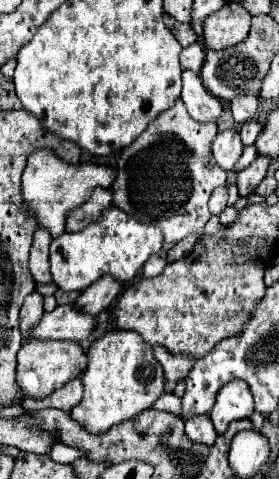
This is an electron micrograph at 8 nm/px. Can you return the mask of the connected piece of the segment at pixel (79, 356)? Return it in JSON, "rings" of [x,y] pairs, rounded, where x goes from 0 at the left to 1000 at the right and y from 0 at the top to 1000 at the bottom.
{"rings":[[[100,712],[65,733],[57,800],[93,829],[143,833],[215,812],[244,791],[287,783],[308,766],[308,741],[272,712]]]}

